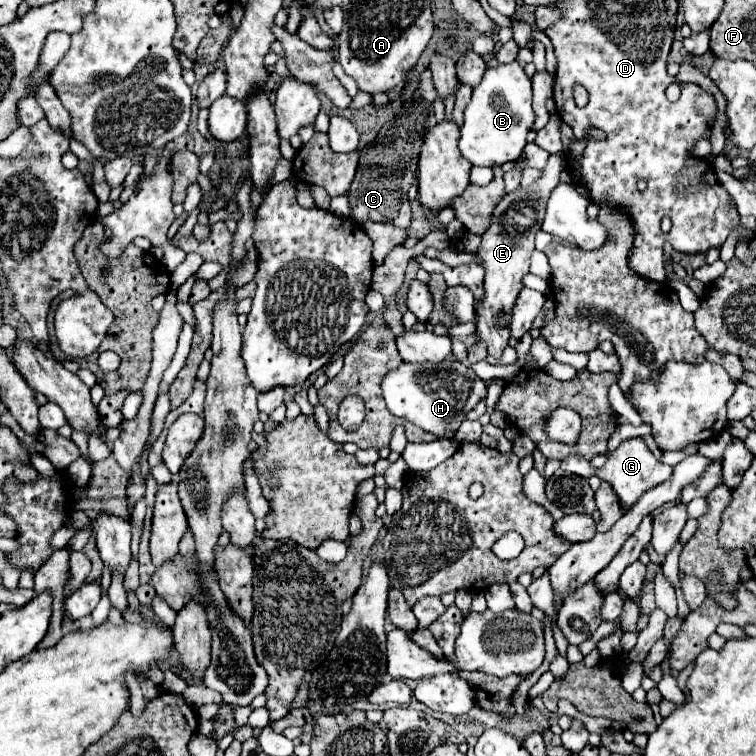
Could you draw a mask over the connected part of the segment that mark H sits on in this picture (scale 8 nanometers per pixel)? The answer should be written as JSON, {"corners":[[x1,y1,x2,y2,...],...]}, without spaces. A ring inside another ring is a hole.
{"corners":[[443,360,439,364,405,362,385,376,383,396,391,414,407,418,409,422,441,438,453,438,459,424,465,420,465,414,487,396,487,386,469,366,455,360]]}

